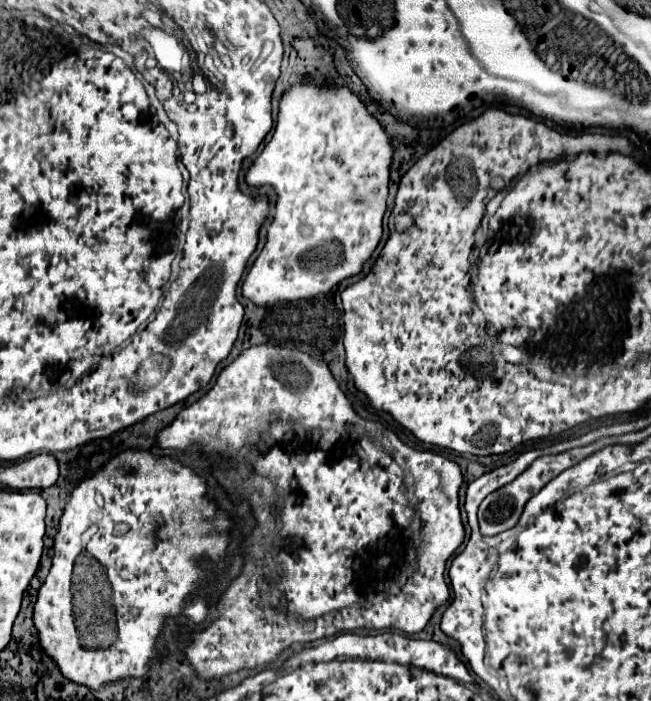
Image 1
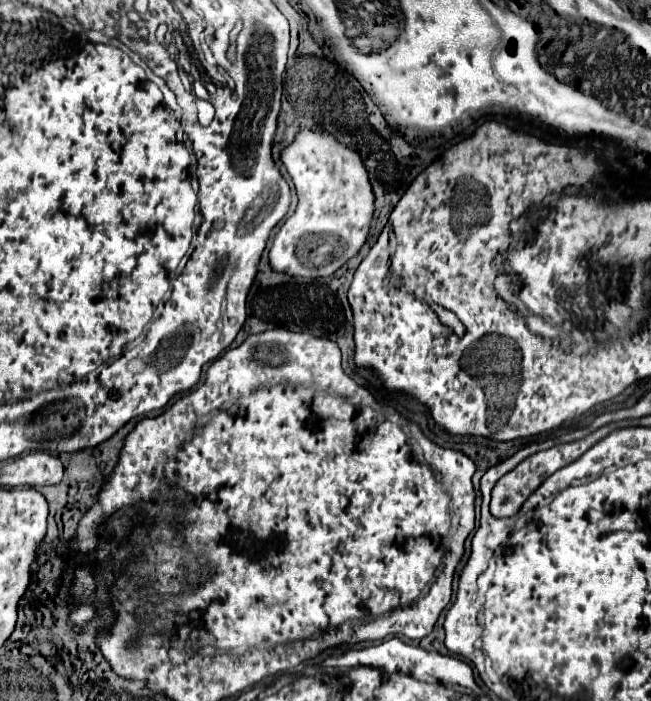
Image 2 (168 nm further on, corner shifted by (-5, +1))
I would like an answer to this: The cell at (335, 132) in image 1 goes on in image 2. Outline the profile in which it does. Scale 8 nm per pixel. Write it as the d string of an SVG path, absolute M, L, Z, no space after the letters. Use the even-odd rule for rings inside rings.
M301 128L295 140L281 150L281 162L295 184L299 202L295 208L295 214L283 222L283 226L279 228L273 240L273 246L269 250L269 264L275 272L283 272L289 276L301 276L301 278L331 276L363 248L371 230L373 212L375 212L375 194L369 182L365 160L361 152L339 142L329 130Z

